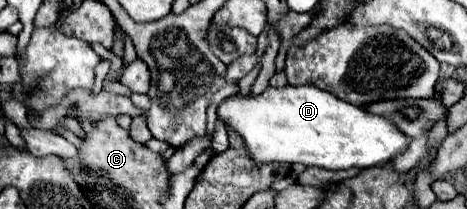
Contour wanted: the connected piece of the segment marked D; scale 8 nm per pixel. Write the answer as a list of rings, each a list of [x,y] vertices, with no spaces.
[[[286,85],[280,89],[266,87],[260,95],[234,95],[224,99],[218,105],[218,119],[230,127],[236,135],[242,137],[250,159],[256,165],[264,163],[302,163],[306,167],[324,167],[324,169],[366,169],[374,165],[384,165],[396,159],[400,153],[408,149],[408,139],[400,133],[390,119],[382,119],[378,115],[368,113],[362,107],[350,105],[332,93],[326,93],[314,85]]]

